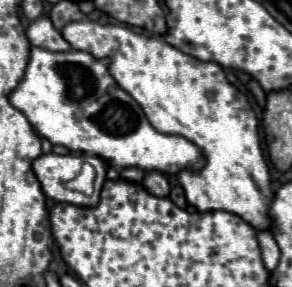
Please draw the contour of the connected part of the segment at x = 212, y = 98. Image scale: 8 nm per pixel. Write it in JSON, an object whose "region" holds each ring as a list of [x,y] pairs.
{"region":[[[74,21],[68,23],[62,29],[64,39],[72,45],[72,49],[92,53],[94,57],[110,57],[110,75],[116,79],[116,83],[130,93],[140,107],[144,109],[148,121],[154,129],[160,133],[172,133],[182,135],[194,145],[198,145],[206,157],[206,165],[202,171],[182,171],[178,175],[178,181],[182,189],[186,191],[186,199],[190,205],[194,205],[200,213],[206,211],[230,211],[238,217],[242,217],[252,229],[256,231],[270,231],[272,229],[272,215],[270,215],[270,203],[274,201],[274,189],[272,189],[272,175],[270,167],[264,159],[264,151],[260,147],[260,133],[258,133],[258,119],[256,113],[248,101],[248,97],[238,91],[234,85],[228,83],[222,67],[218,63],[204,63],[200,59],[194,59],[192,55],[182,53],[180,49],[168,45],[164,39],[158,39],[154,35],[136,33],[130,27],[124,25],[100,25],[96,21]]]}

